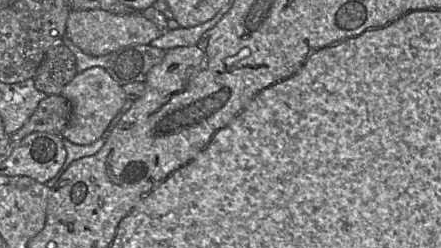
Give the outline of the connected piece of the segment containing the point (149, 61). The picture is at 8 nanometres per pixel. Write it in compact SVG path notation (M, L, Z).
M150 44L125 46L109 53L109 66L105 70L120 86L145 82L149 70L162 61L165 52Z

